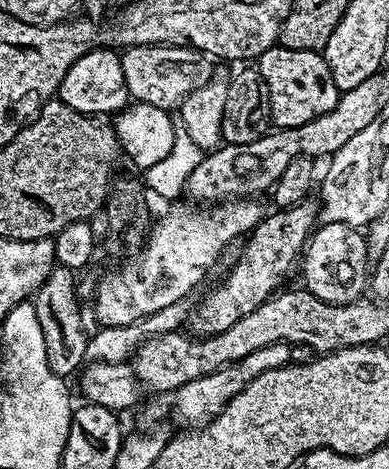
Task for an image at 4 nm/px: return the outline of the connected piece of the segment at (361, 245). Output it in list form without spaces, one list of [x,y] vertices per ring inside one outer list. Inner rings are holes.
[[[322,224],[311,235],[300,260],[302,276],[306,279],[305,291],[329,304],[351,304],[363,295],[368,284],[368,261],[366,259],[366,237],[353,224]]]

